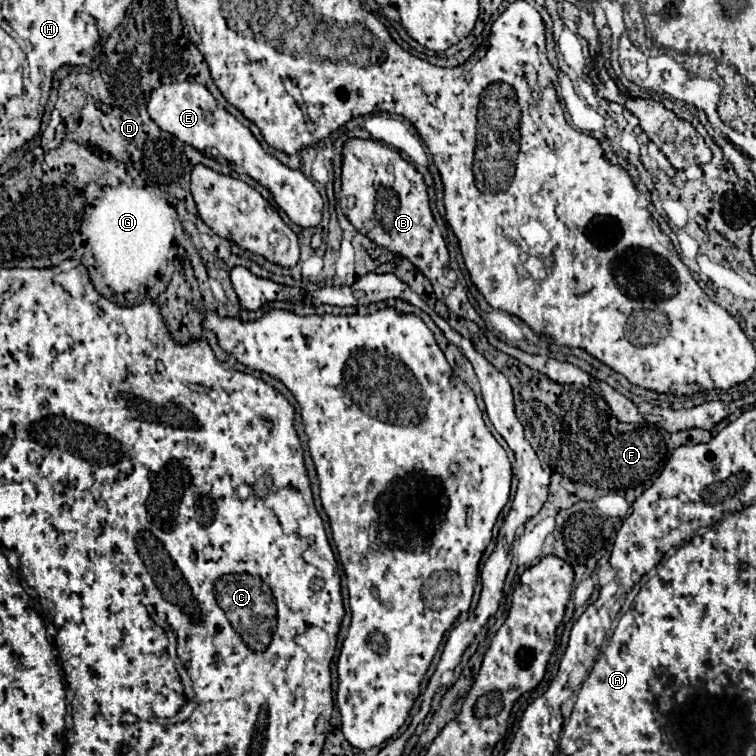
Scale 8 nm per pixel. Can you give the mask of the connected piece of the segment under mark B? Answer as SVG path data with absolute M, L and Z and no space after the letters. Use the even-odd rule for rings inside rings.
M348 138L342 146L342 194L340 194L340 206L342 212L348 216L352 226L366 234L376 244L402 254L408 258L434 286L434 294L440 302L444 302L454 314L460 318L476 322L488 336L490 344L498 350L506 352L508 356L518 358L526 366L546 374L554 382L560 384L574 384L580 376L580 368L570 362L558 362L550 356L538 356L538 354L526 354L520 348L508 346L500 342L484 324L484 320L476 314L472 308L466 292L454 292L456 288L456 274L450 270L448 264L448 248L446 242L434 222L430 200L428 200L428 186L424 182L424 176L406 162L396 150L376 142L376 140L362 140L362 138ZM376 198L378 198L378 212L376 212Z

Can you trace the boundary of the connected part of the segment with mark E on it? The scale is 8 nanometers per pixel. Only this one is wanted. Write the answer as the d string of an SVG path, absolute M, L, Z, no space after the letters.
M196 82L162 84L154 88L154 92L150 94L148 114L162 130L174 134L178 140L194 146L204 154L212 152L212 156L224 158L238 174L246 174L256 182L260 182L262 186L266 186L276 196L274 198L276 204L288 214L288 218L294 224L310 228L322 220L324 202L314 184L302 172L292 170L282 162L278 162L276 158L272 158L254 138L250 128L242 126L232 114L228 114L222 106L218 106L218 102L214 100L214 96L206 86Z

